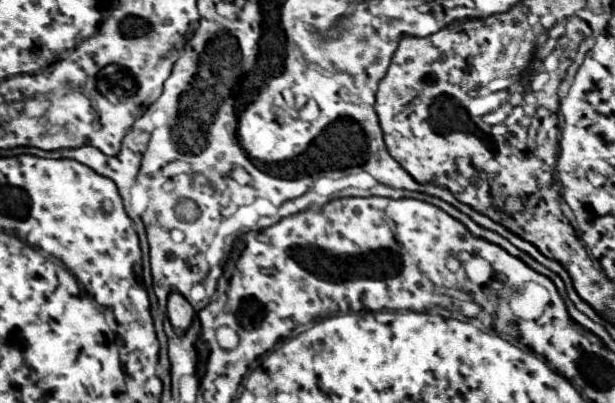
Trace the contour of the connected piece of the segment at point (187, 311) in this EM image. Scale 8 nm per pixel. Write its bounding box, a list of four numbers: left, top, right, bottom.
[167,292,195,330]

